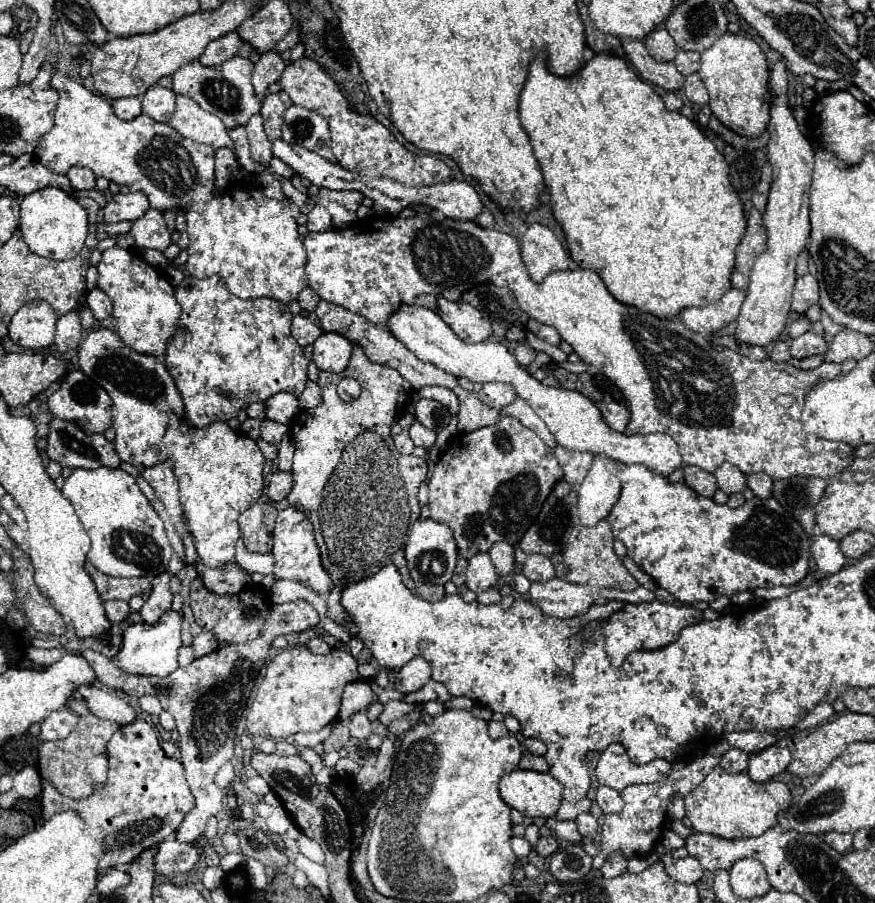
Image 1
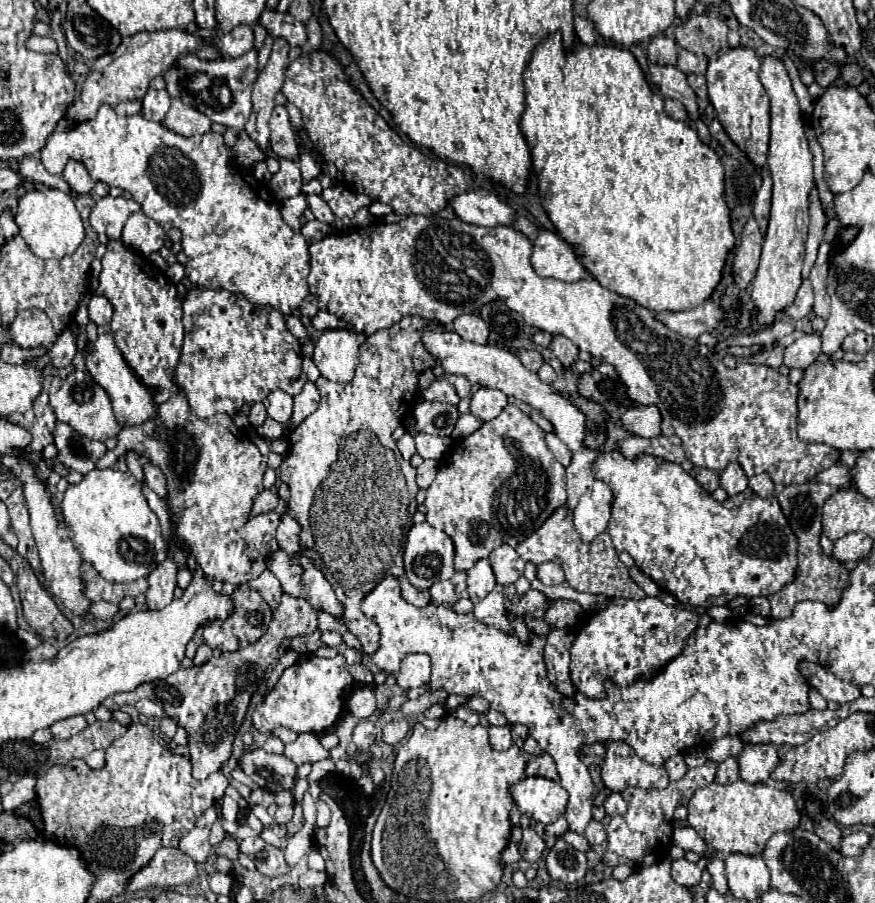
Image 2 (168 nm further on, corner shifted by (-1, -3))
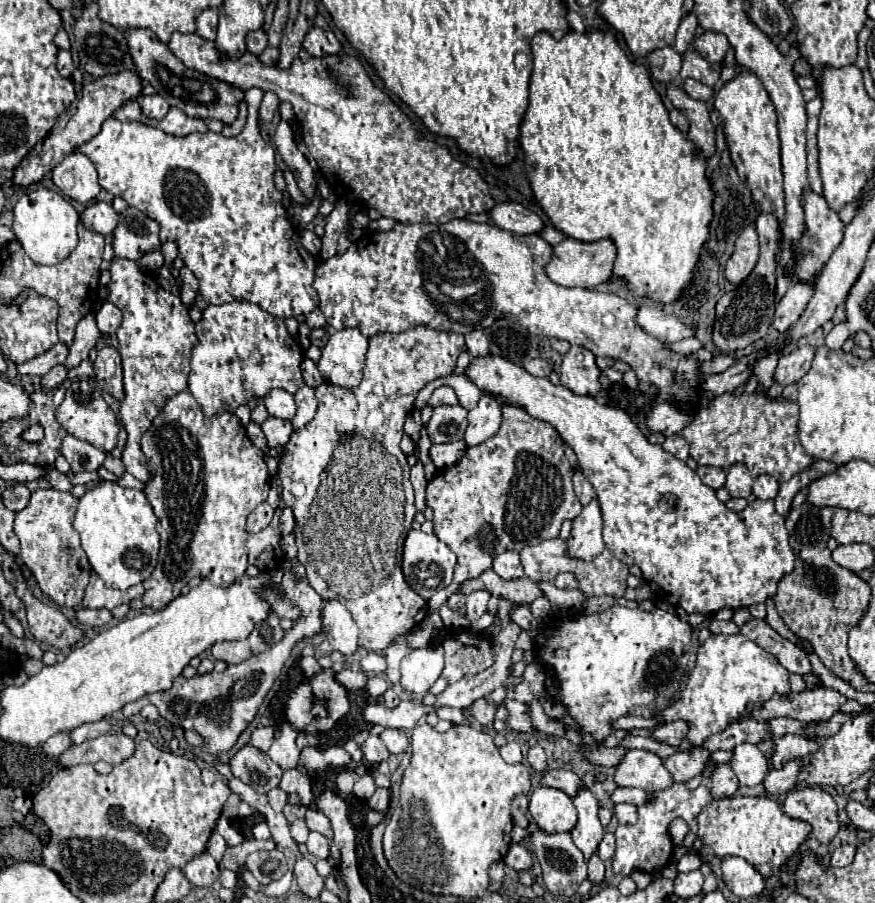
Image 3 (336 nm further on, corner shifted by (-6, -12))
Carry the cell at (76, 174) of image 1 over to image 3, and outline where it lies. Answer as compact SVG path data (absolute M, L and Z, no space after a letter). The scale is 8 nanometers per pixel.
M80 152L68 154L54 170L52 180L60 192L80 204L92 202L102 190L94 164Z

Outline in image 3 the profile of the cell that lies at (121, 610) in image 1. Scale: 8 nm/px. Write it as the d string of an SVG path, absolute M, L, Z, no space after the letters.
M78 608L78 614L76 614L78 622L86 624L86 626L106 626L112 622L112 612L106 610L106 608L100 608L100 610L90 610L90 608Z

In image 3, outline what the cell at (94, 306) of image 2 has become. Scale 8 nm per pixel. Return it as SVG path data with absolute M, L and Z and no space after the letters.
M104 302L104 306L96 314L96 322L98 322L98 330L102 334L114 334L122 322L122 312L114 304Z

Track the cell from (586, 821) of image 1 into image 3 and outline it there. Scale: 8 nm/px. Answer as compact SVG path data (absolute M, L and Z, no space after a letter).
M610 832L604 834L604 838L602 838L600 846L598 846L598 856L602 860L610 860L614 856L614 834L610 834Z

